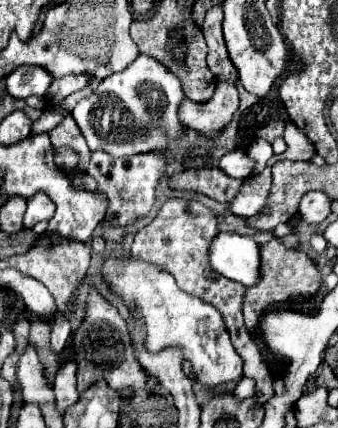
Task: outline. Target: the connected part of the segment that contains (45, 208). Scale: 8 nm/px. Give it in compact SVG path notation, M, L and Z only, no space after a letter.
M37 193L35 197L27 199L27 211L23 217L25 227L33 227L39 221L49 221L53 217L55 205L45 193Z

